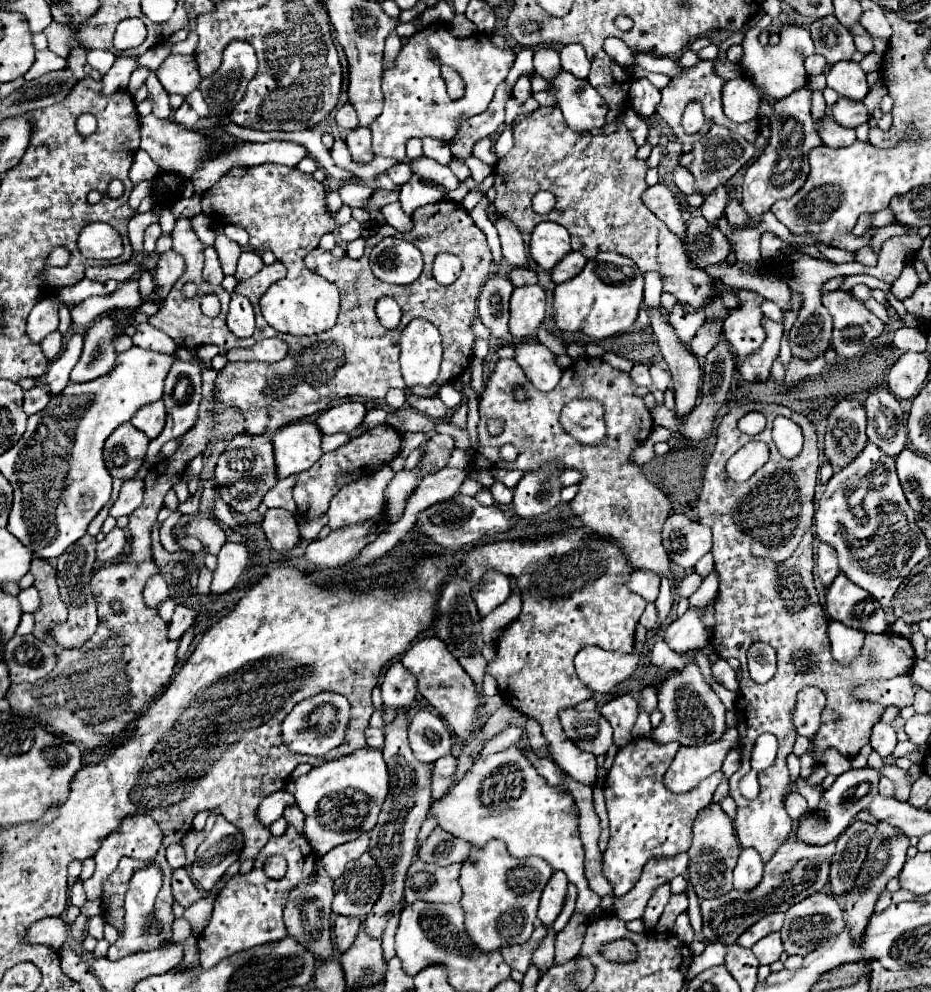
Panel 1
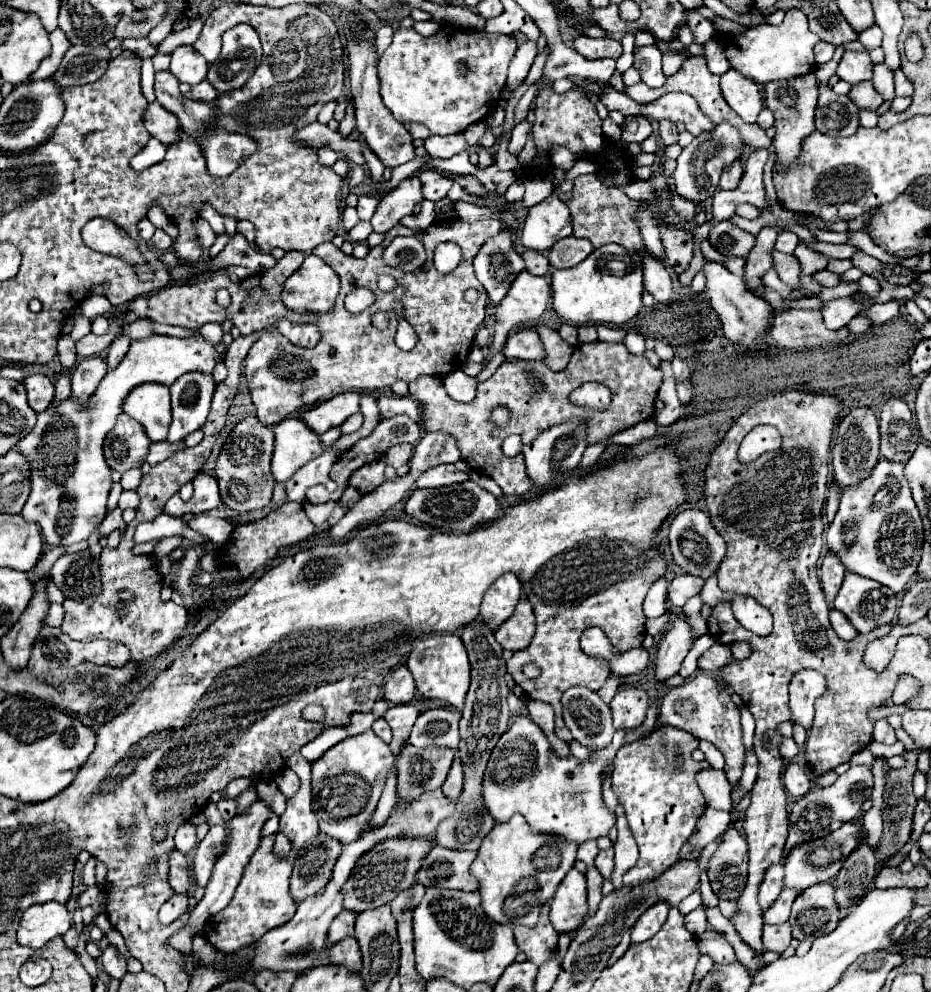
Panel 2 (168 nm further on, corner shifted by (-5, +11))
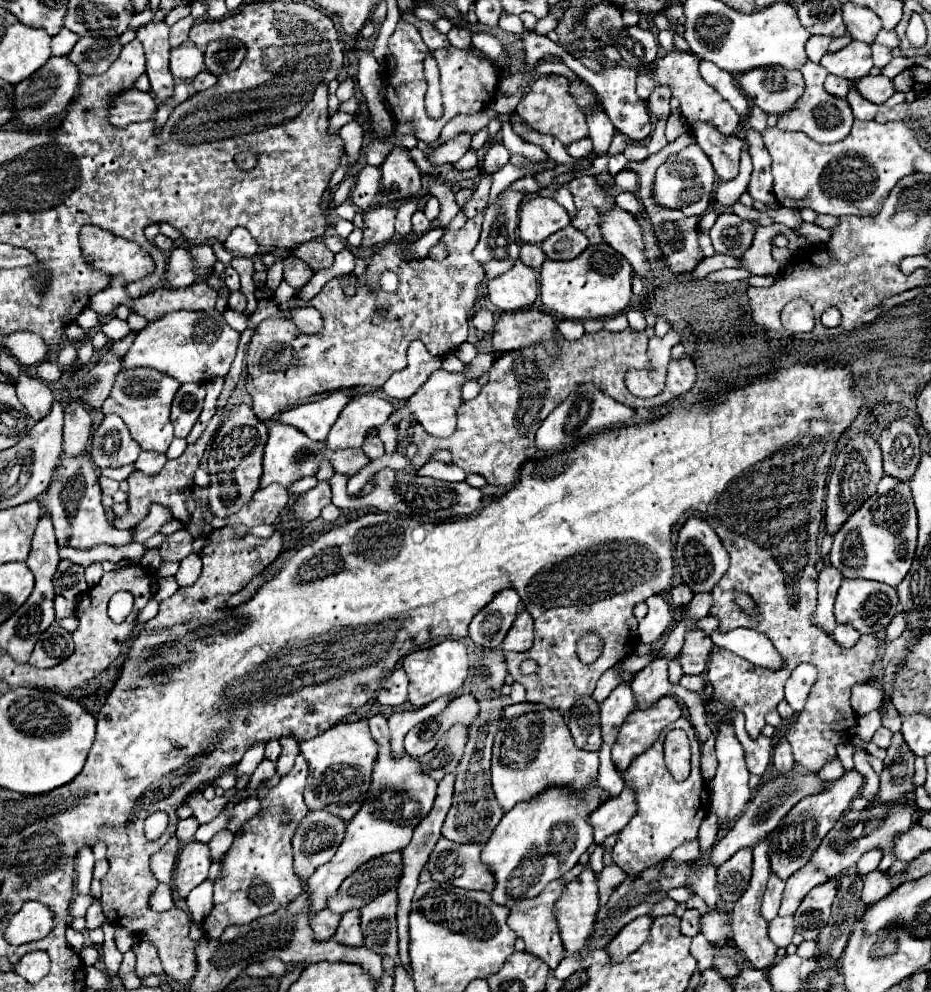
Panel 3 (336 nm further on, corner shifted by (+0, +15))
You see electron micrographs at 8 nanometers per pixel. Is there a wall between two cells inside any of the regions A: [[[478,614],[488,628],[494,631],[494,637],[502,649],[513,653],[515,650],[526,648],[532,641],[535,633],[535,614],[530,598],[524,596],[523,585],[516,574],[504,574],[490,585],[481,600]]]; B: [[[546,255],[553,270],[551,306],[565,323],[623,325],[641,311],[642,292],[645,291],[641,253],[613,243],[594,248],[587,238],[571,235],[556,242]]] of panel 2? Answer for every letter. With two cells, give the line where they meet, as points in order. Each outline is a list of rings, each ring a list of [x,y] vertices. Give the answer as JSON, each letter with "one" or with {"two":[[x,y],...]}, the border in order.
{"A":{"two":[[523,596],[513,607],[513,612],[494,631]]},"B":{"two":[[595,248],[584,259],[570,267],[552,269]]}}

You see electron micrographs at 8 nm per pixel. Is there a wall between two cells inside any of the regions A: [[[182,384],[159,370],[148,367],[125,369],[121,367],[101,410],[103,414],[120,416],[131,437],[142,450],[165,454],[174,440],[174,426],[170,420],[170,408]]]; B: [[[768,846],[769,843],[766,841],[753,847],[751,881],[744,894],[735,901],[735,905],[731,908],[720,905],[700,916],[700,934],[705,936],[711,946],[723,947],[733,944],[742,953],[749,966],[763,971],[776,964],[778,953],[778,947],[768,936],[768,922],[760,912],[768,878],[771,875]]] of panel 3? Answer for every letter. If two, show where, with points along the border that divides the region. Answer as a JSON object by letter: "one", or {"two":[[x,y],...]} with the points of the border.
{"A":"one","B":{"two":[[729,908],[730,926],[732,943]]}}

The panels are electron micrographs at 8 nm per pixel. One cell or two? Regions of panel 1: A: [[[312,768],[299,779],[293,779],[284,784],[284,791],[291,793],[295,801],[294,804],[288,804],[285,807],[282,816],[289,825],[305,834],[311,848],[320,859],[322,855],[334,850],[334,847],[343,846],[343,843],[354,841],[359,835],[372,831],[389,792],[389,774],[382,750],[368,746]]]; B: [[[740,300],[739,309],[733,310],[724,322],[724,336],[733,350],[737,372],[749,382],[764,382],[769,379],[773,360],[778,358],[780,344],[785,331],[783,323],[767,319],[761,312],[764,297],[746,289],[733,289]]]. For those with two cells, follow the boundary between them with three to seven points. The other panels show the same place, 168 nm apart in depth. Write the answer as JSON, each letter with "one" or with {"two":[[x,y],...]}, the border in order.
{"A":{"two":[[294,804],[304,816],[302,831]]},"B":{"two":[[764,316],[761,325],[765,335],[761,344],[742,359],[733,351]]}}

